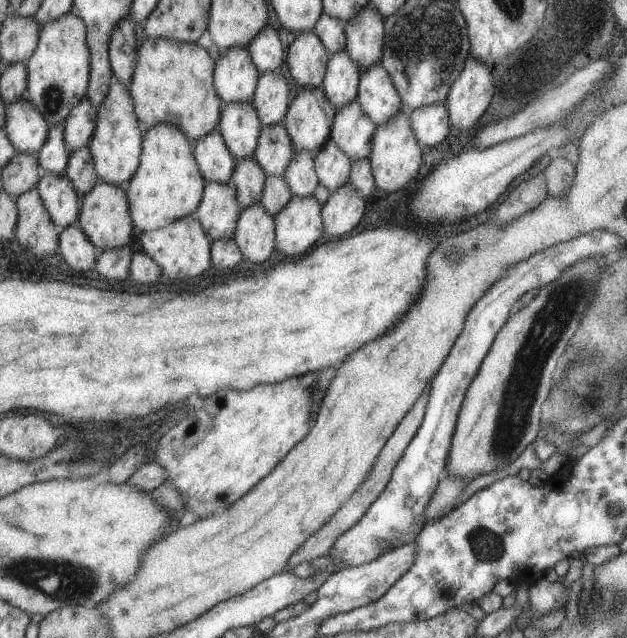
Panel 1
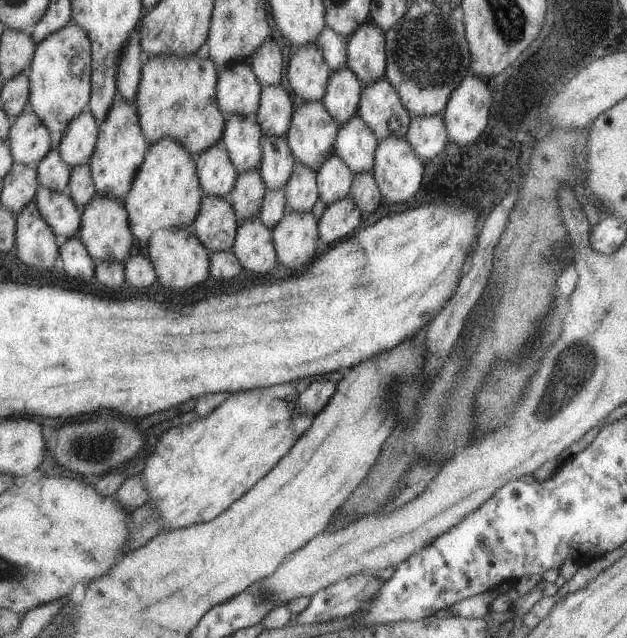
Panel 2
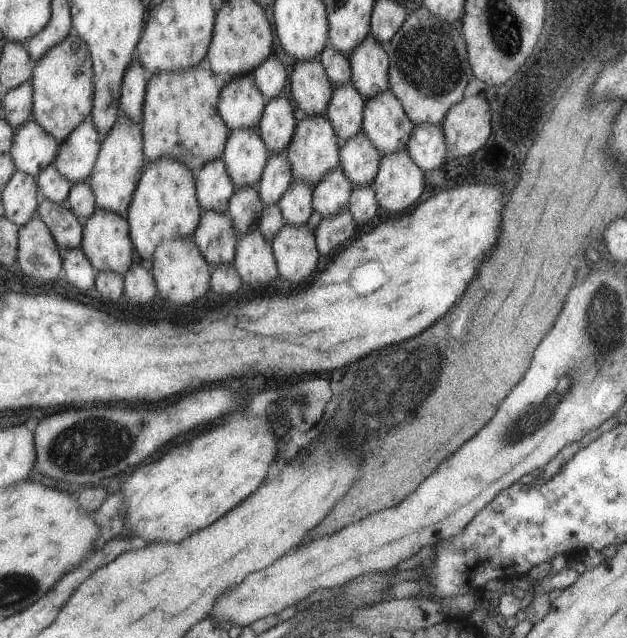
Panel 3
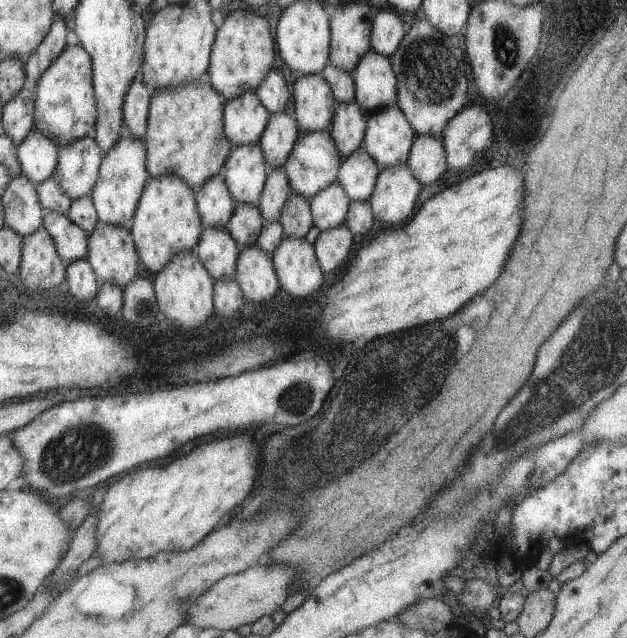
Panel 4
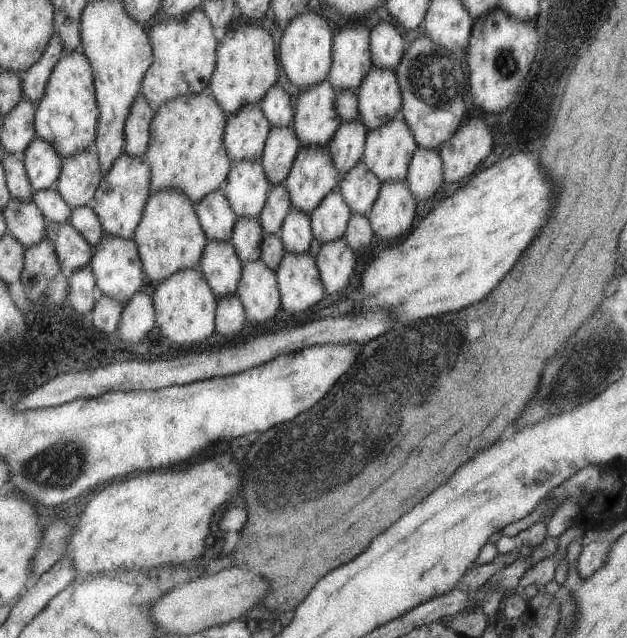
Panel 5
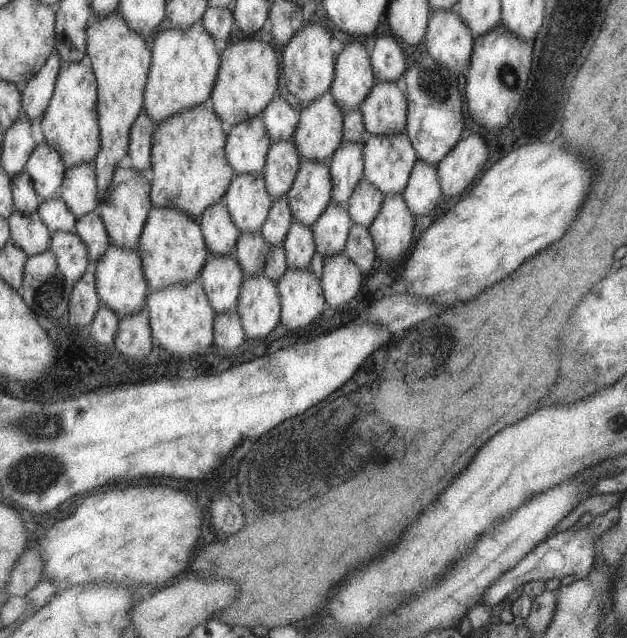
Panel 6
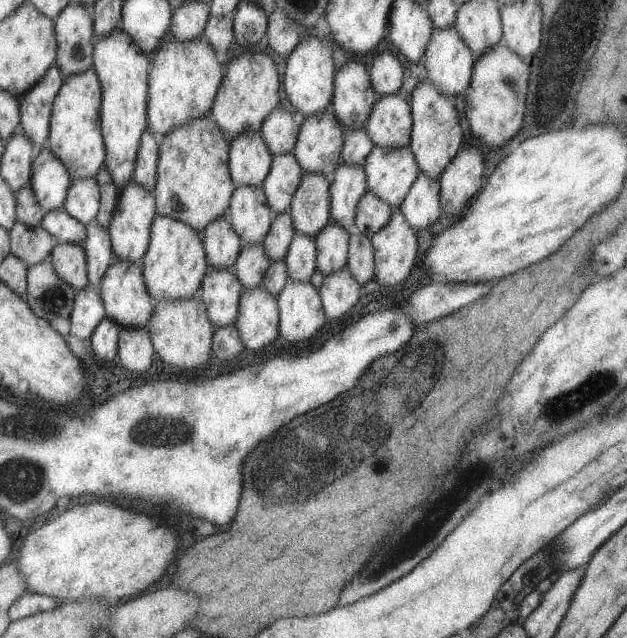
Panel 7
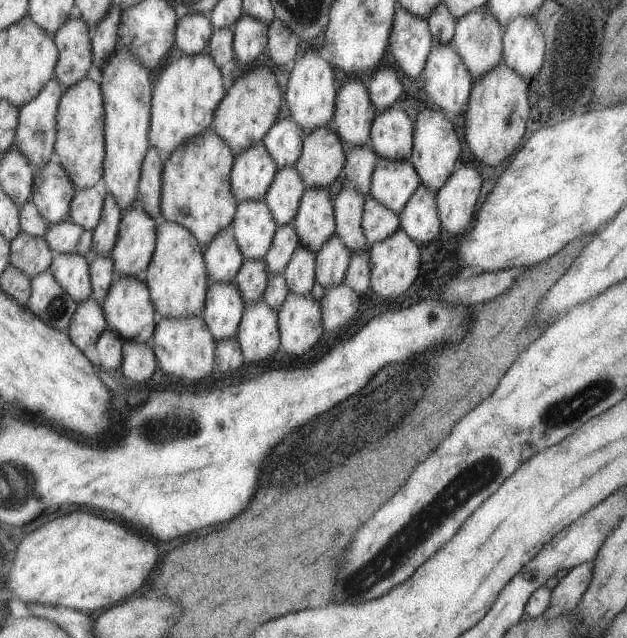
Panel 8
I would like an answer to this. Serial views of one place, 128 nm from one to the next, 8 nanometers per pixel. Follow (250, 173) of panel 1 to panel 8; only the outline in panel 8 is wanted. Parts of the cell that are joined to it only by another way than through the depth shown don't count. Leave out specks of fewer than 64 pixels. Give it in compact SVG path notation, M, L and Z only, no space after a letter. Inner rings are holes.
M244 259L235 273L234 284L239 289L245 306L262 298L267 284L268 272L264 259Z

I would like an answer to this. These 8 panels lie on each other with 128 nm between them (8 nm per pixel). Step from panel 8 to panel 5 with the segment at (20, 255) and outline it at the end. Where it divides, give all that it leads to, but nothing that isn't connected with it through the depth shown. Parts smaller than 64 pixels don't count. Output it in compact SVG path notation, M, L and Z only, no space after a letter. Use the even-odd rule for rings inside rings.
M10 198L2 210L6 230L16 238L24 248L33 246L45 237L43 215L31 199Z

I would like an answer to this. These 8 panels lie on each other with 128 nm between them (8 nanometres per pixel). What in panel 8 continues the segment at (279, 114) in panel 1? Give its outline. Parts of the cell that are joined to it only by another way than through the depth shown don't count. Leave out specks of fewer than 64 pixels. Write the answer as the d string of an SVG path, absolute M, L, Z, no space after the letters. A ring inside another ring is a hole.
M276 167L263 199L277 226L291 224L304 190L302 178L294 167Z

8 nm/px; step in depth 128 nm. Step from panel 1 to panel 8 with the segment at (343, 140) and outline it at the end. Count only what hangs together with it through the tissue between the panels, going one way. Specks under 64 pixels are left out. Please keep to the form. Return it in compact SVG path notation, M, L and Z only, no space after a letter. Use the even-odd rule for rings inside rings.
M373 197L365 198L362 206L361 228L363 236L370 246L374 242L387 238L399 228L398 216L385 206L380 205Z

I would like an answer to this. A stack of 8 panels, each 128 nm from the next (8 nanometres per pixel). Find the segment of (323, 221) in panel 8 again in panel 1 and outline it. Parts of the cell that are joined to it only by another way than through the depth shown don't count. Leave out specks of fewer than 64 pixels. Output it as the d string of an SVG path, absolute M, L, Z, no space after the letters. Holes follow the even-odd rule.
M322 86L301 87L289 101L281 122L295 149L308 150L313 156L330 139L331 123L335 114L334 106L327 100Z

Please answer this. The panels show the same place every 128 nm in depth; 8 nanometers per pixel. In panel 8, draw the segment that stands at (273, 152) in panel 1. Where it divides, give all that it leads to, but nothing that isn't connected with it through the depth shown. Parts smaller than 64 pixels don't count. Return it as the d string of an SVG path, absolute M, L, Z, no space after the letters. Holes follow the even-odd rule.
M292 224L278 226L263 258L268 274L280 273L299 244L301 242Z

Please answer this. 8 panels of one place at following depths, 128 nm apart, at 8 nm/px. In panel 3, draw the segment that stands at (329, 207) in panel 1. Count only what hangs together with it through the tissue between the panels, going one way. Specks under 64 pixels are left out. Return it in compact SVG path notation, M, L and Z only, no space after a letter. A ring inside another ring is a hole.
M347 208L321 218L314 230L314 241L320 255L331 256L355 234L355 221Z

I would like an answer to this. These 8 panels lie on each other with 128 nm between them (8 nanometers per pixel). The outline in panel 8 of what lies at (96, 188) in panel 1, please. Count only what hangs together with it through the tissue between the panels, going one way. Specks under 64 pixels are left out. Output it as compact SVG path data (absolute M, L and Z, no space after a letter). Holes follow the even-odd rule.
M115 273L114 280L111 281L101 305L111 332L122 339L150 343L158 316L156 307L151 302L147 285L141 276L130 277Z

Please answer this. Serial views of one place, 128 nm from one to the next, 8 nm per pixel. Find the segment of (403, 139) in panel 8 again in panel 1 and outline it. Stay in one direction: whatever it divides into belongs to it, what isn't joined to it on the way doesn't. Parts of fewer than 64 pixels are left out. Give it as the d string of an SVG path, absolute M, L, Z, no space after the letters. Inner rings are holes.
M366 4L343 25L346 36L344 49L362 73L381 58L385 38L383 18L380 12Z

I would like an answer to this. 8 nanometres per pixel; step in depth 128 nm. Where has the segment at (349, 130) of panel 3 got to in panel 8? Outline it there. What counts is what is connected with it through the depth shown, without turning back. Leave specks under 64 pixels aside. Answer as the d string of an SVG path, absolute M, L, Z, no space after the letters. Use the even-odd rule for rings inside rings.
M344 184L333 200L335 234L350 252L369 250L361 228L364 196L357 189Z

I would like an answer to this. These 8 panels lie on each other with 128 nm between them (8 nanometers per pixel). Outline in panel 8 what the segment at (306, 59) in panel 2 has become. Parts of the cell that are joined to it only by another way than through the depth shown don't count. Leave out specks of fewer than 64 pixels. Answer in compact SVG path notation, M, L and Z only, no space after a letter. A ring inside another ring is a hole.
M331 122L309 131L293 166L305 188L328 189L344 167L345 149Z

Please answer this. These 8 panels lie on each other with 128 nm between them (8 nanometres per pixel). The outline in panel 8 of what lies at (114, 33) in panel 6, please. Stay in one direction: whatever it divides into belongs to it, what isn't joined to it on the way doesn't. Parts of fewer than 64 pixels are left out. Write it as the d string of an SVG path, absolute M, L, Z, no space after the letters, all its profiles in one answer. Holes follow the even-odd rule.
M118 44L117 48L100 66L104 110L104 161L102 179L106 188L103 196L101 216L92 232L91 253L109 255L117 236L121 213L138 194L138 180L141 174L141 163L150 147L148 141L150 100L152 95L149 70L128 52L126 46Z

